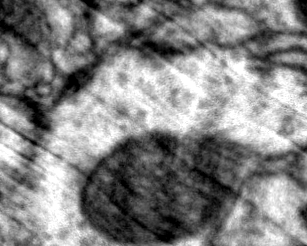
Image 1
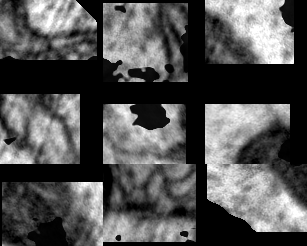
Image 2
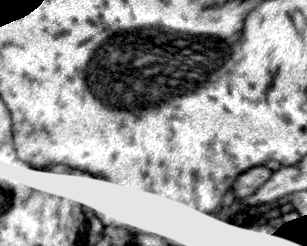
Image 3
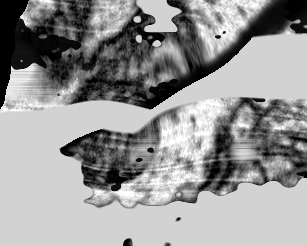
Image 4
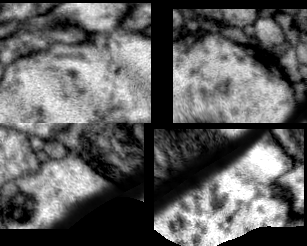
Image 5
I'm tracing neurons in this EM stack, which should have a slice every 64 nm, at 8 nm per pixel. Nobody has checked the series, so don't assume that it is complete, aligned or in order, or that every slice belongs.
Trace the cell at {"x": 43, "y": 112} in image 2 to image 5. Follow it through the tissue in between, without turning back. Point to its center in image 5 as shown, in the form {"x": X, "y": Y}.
{"x": 94, "y": 13}

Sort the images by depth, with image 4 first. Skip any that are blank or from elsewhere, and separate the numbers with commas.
4, 5, 1, 2, 3

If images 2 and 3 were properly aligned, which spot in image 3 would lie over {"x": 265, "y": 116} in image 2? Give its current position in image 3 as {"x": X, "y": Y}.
{"x": 94, "y": 115}

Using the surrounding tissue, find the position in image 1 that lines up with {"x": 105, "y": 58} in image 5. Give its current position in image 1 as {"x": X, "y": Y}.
{"x": 228, "y": 71}

